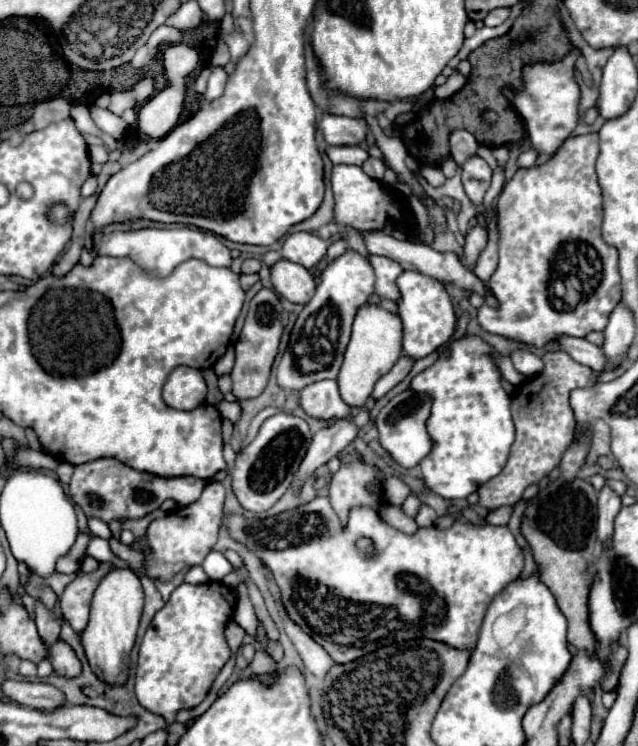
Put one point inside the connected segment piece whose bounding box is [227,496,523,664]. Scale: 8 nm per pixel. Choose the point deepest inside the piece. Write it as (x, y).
(437, 584)

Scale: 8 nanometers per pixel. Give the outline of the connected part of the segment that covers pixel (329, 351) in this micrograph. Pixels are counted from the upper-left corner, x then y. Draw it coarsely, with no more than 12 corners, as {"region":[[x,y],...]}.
{"region":[[345,252],[291,330],[277,384],[337,376],[373,268]]}

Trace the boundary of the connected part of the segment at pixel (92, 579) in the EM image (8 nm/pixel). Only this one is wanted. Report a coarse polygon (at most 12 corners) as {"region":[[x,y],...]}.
{"region":[[111,570],[79,576],[65,588],[59,606],[75,632],[89,620],[89,602],[99,580]]}

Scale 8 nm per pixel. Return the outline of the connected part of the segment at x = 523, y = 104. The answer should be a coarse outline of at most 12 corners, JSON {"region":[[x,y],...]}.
{"region":[[576,48],[525,64],[513,108],[537,154],[577,126]]}

